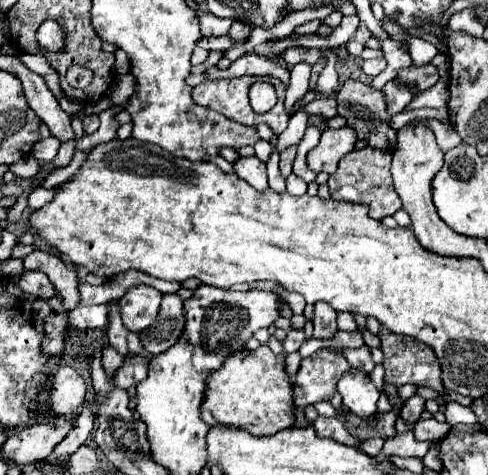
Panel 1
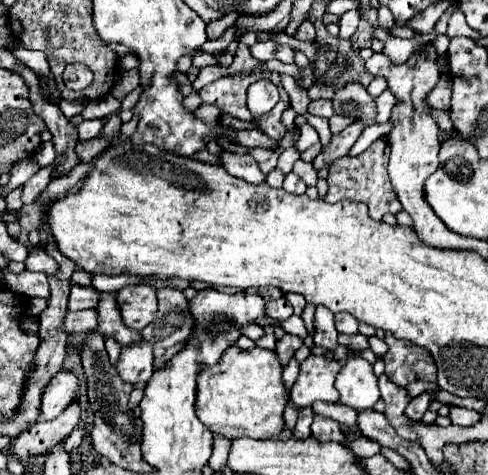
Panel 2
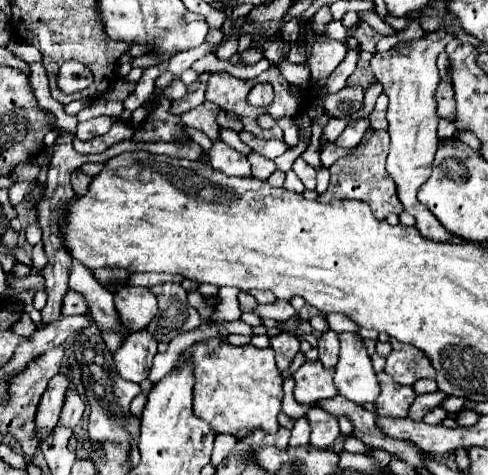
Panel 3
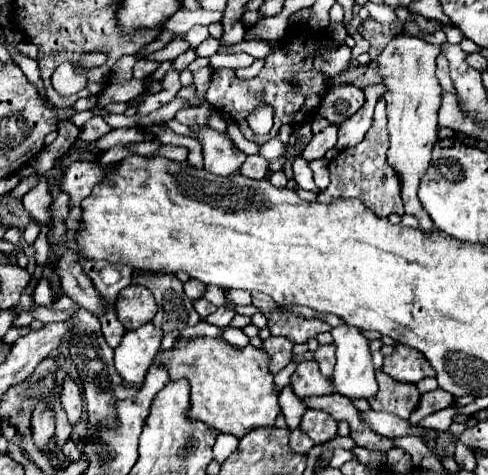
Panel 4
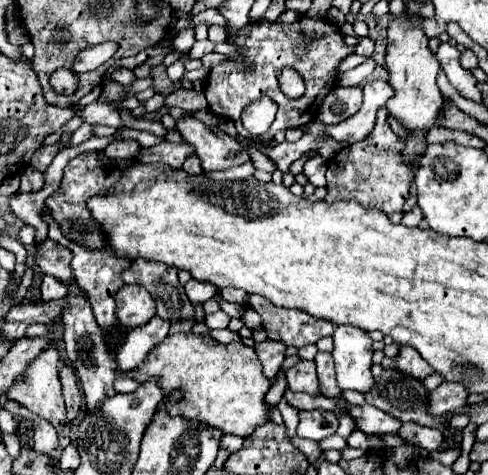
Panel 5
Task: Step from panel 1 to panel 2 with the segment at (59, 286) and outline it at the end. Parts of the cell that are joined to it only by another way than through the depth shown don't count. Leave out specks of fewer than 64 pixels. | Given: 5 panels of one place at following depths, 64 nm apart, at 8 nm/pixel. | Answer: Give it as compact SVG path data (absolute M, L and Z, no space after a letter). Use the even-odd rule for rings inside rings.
M34 248L26 260L26 268L32 272L36 270L36 272L52 274L52 272L56 272L56 262L42 248Z

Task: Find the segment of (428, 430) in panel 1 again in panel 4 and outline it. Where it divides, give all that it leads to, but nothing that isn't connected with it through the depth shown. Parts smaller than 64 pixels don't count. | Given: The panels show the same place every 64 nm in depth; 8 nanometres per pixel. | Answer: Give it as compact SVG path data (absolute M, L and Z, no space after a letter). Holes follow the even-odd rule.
M376 370L376 380L378 380L378 394L368 398L370 406L374 410L384 410L392 412L404 420L410 418L410 414L416 410L420 404L420 392L416 384L412 382L398 382L392 376L384 374L382 370Z

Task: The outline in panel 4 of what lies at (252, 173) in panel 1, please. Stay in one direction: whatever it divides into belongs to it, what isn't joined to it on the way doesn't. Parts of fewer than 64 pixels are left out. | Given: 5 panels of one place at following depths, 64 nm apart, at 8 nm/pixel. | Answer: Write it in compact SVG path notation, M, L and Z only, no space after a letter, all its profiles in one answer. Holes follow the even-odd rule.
M190 126L202 144L202 156L204 156L204 170L218 174L218 176L230 176L236 174L242 162L246 160L246 154L242 154L232 140L224 132L216 132L212 128L204 126Z

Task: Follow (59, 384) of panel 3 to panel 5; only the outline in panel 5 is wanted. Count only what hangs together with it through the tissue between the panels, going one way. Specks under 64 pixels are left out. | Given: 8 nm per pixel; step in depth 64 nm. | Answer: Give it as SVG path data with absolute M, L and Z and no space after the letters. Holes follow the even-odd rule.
M34 418L34 436L32 436L34 448L38 452L54 452L58 448L58 432L52 424L48 424L48 420L42 418Z

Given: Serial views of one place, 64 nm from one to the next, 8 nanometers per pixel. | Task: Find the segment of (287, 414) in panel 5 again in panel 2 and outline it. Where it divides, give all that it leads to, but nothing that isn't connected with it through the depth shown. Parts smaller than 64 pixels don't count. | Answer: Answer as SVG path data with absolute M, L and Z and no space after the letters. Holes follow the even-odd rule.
M292 358L290 364L288 364L288 368L283 369L282 378L288 394L290 393L290 390L292 390L292 386L294 386L294 382L296 382L296 378L298 378L298 368L300 368L300 366L298 366L296 360Z

